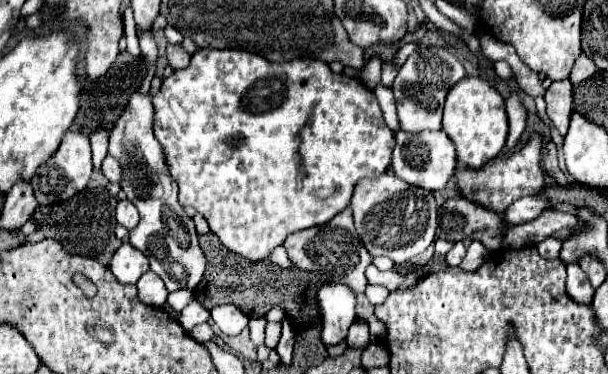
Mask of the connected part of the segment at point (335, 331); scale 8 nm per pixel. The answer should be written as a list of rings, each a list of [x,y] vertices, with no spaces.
[[[324,283],[318,289],[318,307],[322,313],[322,343],[338,343],[338,337],[346,337],[348,327],[356,319],[356,293],[346,283]]]

